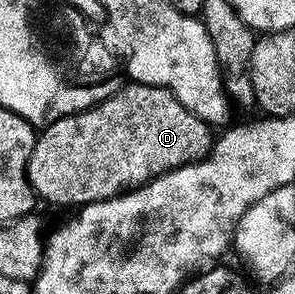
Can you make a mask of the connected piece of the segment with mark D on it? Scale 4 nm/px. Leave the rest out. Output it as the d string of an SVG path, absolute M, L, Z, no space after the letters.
M141 83L121 86L120 92L110 96L105 103L91 107L77 115L54 121L39 132L34 157L28 166L28 180L37 196L56 207L82 208L91 203L117 199L130 191L137 191L158 177L177 171L191 163L199 163L212 154L214 131L174 97L164 87L147 87Z

